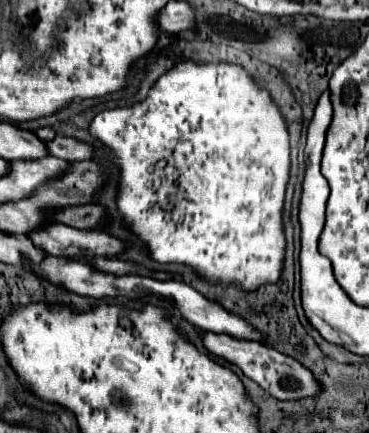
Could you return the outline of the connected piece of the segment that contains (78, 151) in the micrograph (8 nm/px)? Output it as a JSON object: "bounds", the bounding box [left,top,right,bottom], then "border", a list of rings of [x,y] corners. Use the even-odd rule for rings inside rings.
{"bounds":[44,137,92,161],"border":[[[54,137],[52,141],[44,141],[48,145],[48,155],[64,159],[64,161],[82,161],[92,157],[92,147],[80,143],[72,137]]]}

